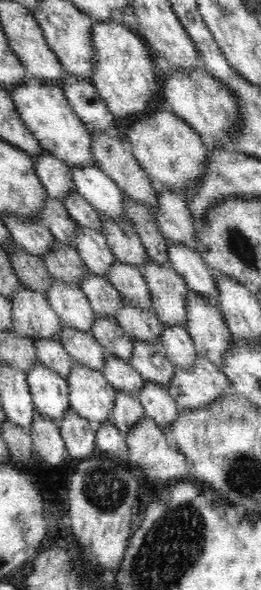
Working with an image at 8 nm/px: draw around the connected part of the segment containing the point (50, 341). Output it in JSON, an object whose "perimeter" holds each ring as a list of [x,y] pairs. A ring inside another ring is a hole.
{"perimeter":[[[33,338],[32,340],[37,349],[39,363],[52,369],[61,378],[67,379],[72,372],[74,360],[59,340],[53,338]]]}

